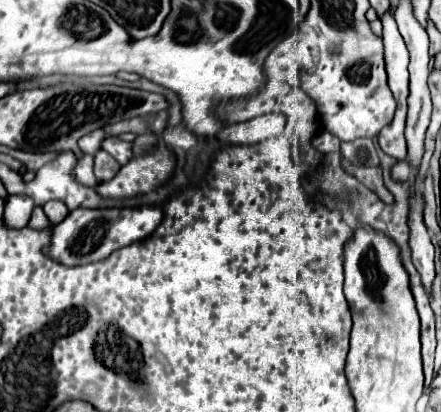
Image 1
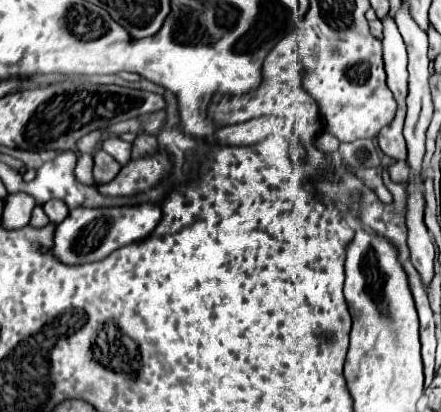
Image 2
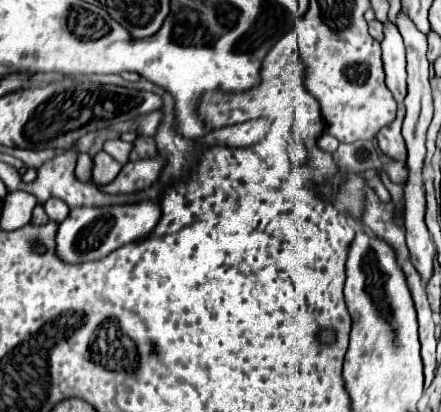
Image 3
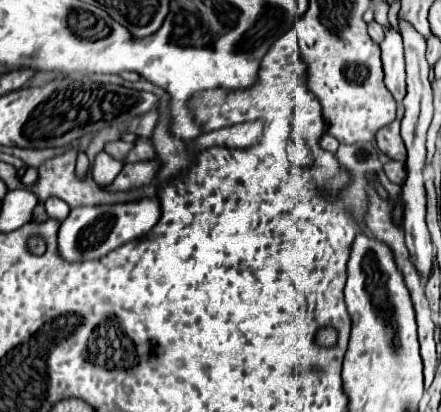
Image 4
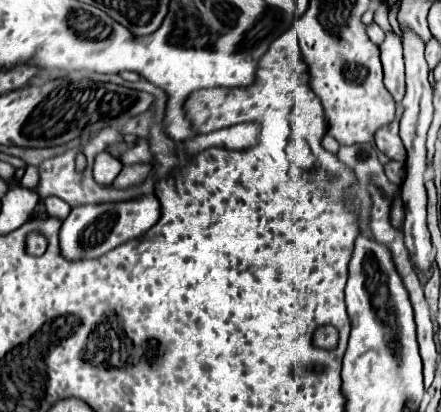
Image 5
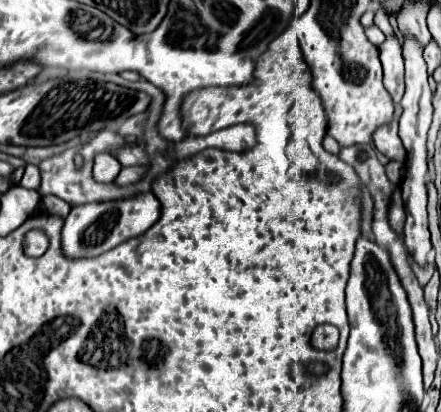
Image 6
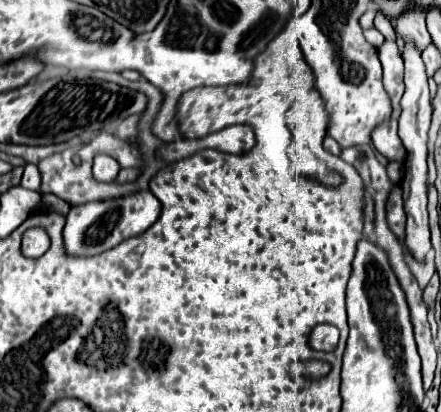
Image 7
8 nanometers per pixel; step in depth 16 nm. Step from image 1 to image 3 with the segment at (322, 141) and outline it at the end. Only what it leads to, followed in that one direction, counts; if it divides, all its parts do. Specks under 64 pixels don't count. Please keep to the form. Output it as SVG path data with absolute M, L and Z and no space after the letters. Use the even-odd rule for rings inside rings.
M324 132L324 134L318 138L318 142L316 142L316 144L318 144L318 148L320 148L320 150L324 150L324 152L336 152L340 142L338 142L336 138L332 138L328 132Z

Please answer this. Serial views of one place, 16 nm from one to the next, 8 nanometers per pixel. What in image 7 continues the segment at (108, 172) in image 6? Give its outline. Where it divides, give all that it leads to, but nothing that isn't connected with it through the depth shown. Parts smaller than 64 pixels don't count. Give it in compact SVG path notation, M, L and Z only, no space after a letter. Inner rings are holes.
M106 154L94 158L94 178L98 182L112 182L120 171L118 162Z

